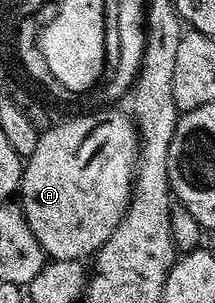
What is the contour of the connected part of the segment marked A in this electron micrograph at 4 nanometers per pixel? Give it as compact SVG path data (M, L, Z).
M126 111L124 112L91 112L88 116L75 116L72 120L61 121L60 124L59 121L52 123L51 127L40 135L37 150L33 150L33 154L26 157L23 179L19 182L17 196L21 201L25 218L29 222L29 230L33 230L37 242L51 260L86 261L88 258L94 257L101 245L111 237L113 230L117 230L121 218L127 213L127 207L131 201L131 187L135 185L135 165L139 162L139 129L136 128L134 119Z

